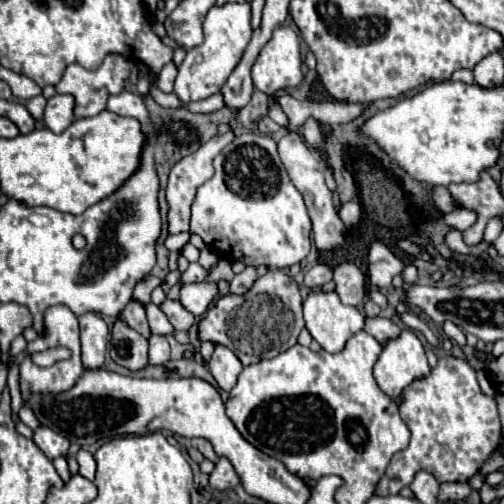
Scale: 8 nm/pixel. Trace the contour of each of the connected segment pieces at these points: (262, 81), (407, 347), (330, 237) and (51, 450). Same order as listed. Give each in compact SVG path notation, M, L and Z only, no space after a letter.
M277 27L253 65L255 89L273 95L279 89L295 89L303 81L299 37L291 27Z
M405 329L401 331L401 335L395 339L395 341L389 341L387 347L383 347L383 353L381 357L377 359L375 363L375 379L381 387L381 391L385 395L389 395L395 403L401 403L401 395L403 391L417 379L423 379L429 375L429 365L427 365L427 357L425 357L425 349L419 341L419 337L411 331L411 329Z
M293 131L285 133L281 137L281 141L279 141L279 157L281 157L281 163L285 165L285 169L289 173L289 179L293 181L293 185L297 187L297 191L305 199L305 205L309 209L311 223L313 223L313 243L315 243L315 247L319 251L329 251L329 249L339 247L345 241L345 225L343 225L343 221L339 219L339 215L337 215L337 211L333 207L333 193L325 185L325 175L323 175L325 163Z
M39 427L35 429L35 437L33 441L37 443L37 447L47 455L47 459L55 459L55 457L65 457L69 451L69 439L65 439L63 435L57 435L53 429L49 427Z

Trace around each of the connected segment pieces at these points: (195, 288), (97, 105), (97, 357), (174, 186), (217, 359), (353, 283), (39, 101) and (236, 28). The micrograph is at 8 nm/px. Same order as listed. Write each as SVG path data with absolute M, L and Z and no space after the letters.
M201 281L201 283L183 283L179 301L181 305L191 311L195 317L203 315L209 305L219 297L219 287L215 281Z
M109 53L103 61L103 65L97 69L97 71L89 71L89 69L83 69L81 65L73 63L65 69L61 81L55 85L57 93L69 93L75 97L75 117L93 117L97 113L101 113L105 109L105 103L109 99L109 95L117 95L125 89L127 81L129 81L129 75L131 75L131 69L133 69L133 61L123 57L123 55L115 55L115 53Z
M85 313L79 319L81 361L85 369L99 369L105 363L110 333L107 324L95 313Z
M227 131L221 137L209 139L209 143L203 143L195 153L189 153L185 159L181 159L169 173L167 183L167 201L169 201L169 233L189 231L189 217L191 217L191 203L195 199L195 191L199 185L203 185L213 175L213 157L217 157L225 145L229 145L235 139L233 131Z
M217 345L211 359L209 359L209 371L213 373L213 377L217 379L219 387L223 391L231 391L233 385L237 383L237 377L243 369L241 361L237 359L237 355L233 351L229 351L227 347L223 345Z
M341 263L333 271L333 281L335 281L335 291L339 293L341 301L345 305L361 307L365 299L365 275L359 271L357 265L353 263Z
M39 95L39 97L33 97L33 99L29 99L29 101L25 103L25 107L29 109L29 113L33 115L33 119L35 119L35 121L43 119L43 111L45 111L45 103L47 103L47 99L45 99L43 95Z
M225 3L215 5L209 9L209 13L203 19L203 33L205 41L199 47L193 47L187 51L185 61L179 67L177 79L175 79L175 95L183 101L201 101L221 91L225 85L225 79L231 75L231 71L237 67L249 39L251 39L251 3Z

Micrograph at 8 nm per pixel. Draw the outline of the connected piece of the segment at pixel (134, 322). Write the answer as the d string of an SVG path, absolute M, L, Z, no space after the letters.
M131 299L127 303L127 307L121 311L121 319L125 319L129 323L129 327L133 327L135 331L139 331L143 337L149 337L149 325L147 325L147 315L145 315L145 305Z

